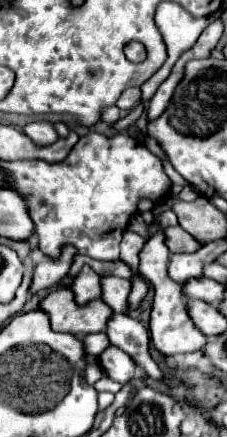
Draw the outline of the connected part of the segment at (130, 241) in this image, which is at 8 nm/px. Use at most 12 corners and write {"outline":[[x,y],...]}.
{"outline":[[124,233],[120,241],[120,259],[134,273],[138,265],[138,251],[146,243],[144,237]]}

